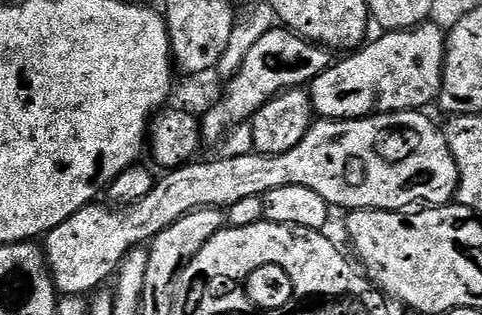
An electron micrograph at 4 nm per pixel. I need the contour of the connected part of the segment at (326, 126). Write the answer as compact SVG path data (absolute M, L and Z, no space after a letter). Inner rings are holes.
M394 111L391 115L369 115L367 119L316 121L306 137L286 153L246 156L228 153L223 156L225 159L216 159L213 163L193 161L183 167L171 168L157 178L153 187L143 192L145 195L137 203L115 211L112 207L103 207L103 202L93 201L43 236L42 250L48 274L61 296L87 296L88 291L100 289L95 287L102 286L119 269L131 247L151 243L155 235L162 233L162 229L170 229L170 225L182 216L203 207L227 209L238 205L238 201L246 201L246 197L262 197L270 193L270 189L283 189L286 185L306 185L306 189L314 189L318 197L325 199L329 208L348 207L349 212L403 211L417 205L442 207L451 204L460 183L458 165L450 153L443 130L435 127L426 116L424 111Z

